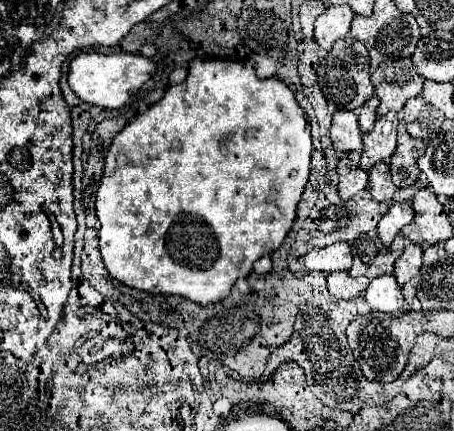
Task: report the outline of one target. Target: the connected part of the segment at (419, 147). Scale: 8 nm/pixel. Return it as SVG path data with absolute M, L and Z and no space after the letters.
M403 118L399 120L399 138L397 138L397 150L391 156L391 178L395 186L413 186L419 174L417 160L425 150L425 142L421 138L411 138L405 130Z

